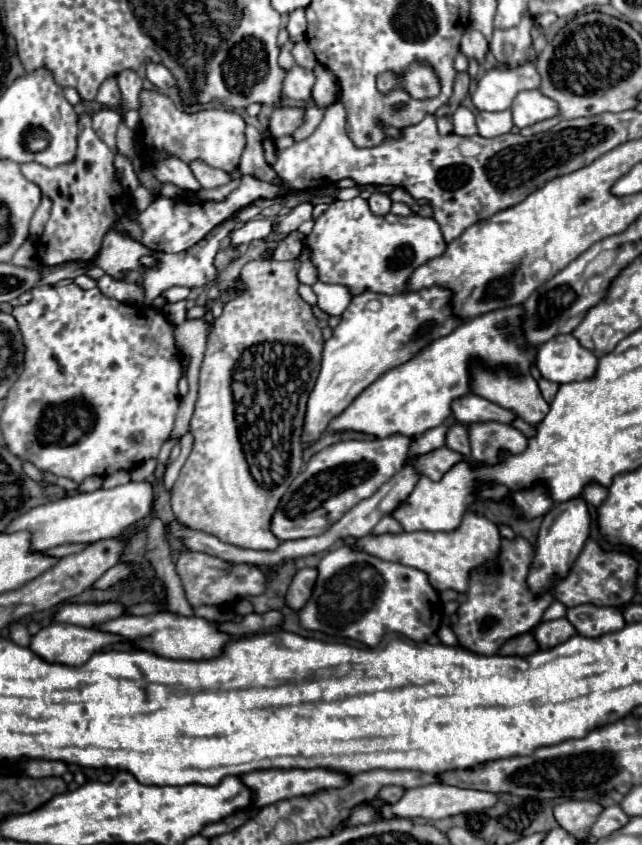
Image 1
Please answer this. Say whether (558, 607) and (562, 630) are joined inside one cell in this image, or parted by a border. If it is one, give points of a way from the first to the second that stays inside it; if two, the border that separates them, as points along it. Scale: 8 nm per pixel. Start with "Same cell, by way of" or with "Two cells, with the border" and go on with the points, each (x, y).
Two cells, with the border (541, 622), (550, 622), (552, 620), (558, 620), (558, 618), (566, 617)

